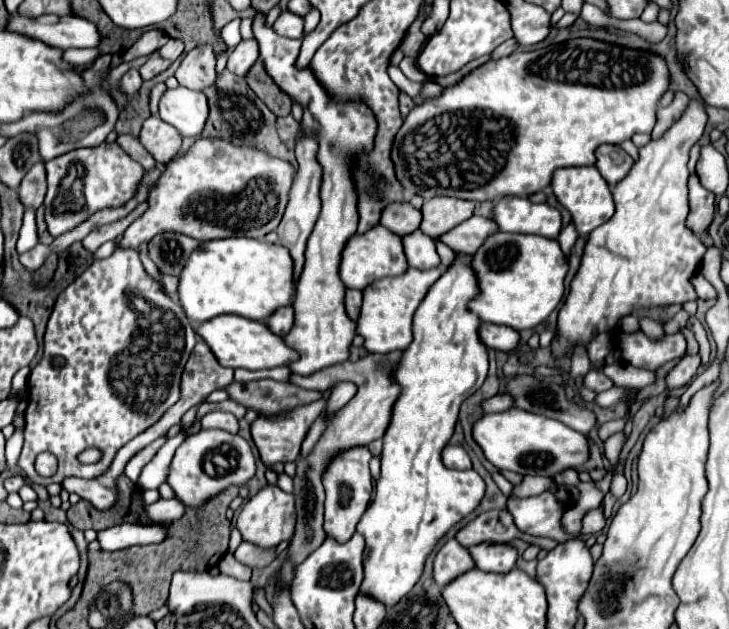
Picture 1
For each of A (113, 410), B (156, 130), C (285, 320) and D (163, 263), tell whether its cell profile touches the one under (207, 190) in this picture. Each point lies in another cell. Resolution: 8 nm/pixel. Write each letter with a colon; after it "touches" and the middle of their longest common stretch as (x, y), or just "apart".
A: touches (126, 247)
B: touches (175, 158)
C: apart
D: touches (174, 231)

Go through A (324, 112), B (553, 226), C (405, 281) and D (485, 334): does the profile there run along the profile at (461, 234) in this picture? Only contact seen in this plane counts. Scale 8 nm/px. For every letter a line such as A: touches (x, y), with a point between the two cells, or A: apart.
A: apart
B: touches (495, 223)
C: apart
D: apart

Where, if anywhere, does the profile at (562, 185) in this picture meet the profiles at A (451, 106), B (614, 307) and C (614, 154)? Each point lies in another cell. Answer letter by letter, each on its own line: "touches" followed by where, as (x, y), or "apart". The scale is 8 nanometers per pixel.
A: touches (564, 167)
B: touches (610, 217)
C: touches (601, 176)

